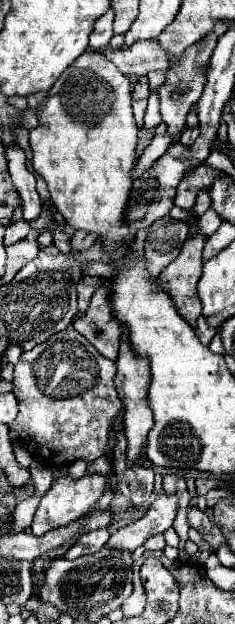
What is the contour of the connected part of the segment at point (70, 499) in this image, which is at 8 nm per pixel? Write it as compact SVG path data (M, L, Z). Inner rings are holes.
M91 474L91 476L83 476L79 480L73 480L69 476L61 476L53 482L53 486L47 490L47 494L41 498L41 504L35 512L31 530L35 536L43 536L49 530L57 530L63 526L69 526L71 522L75 522L77 518L81 518L83 514L87 514L89 506L93 506L93 502L97 502L101 498L101 494L105 492L105 476L101 474Z

